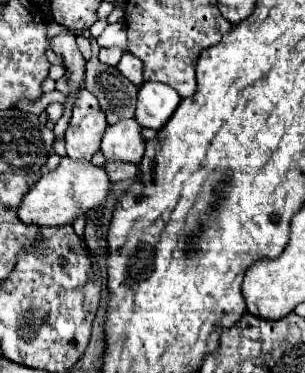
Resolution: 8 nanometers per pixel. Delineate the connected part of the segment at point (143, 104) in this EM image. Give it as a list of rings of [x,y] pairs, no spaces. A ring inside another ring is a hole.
[[[144,83],[138,91],[136,119],[142,127],[162,129],[180,103],[180,95],[164,83]]]

